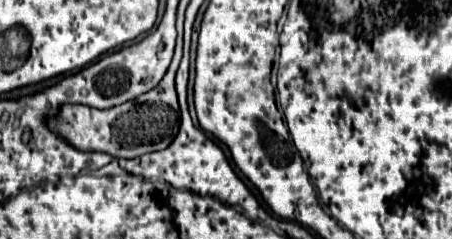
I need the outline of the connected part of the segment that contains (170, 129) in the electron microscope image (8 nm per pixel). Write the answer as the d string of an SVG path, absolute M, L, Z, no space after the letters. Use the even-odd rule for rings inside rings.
M169 67L157 87L143 93L141 97L127 101L111 109L95 109L87 105L61 105L53 117L47 117L47 127L67 141L71 147L89 153L107 153L113 157L133 159L145 153L165 149L179 131L179 105L175 93L177 67ZM123 129L123 131L117 131Z

